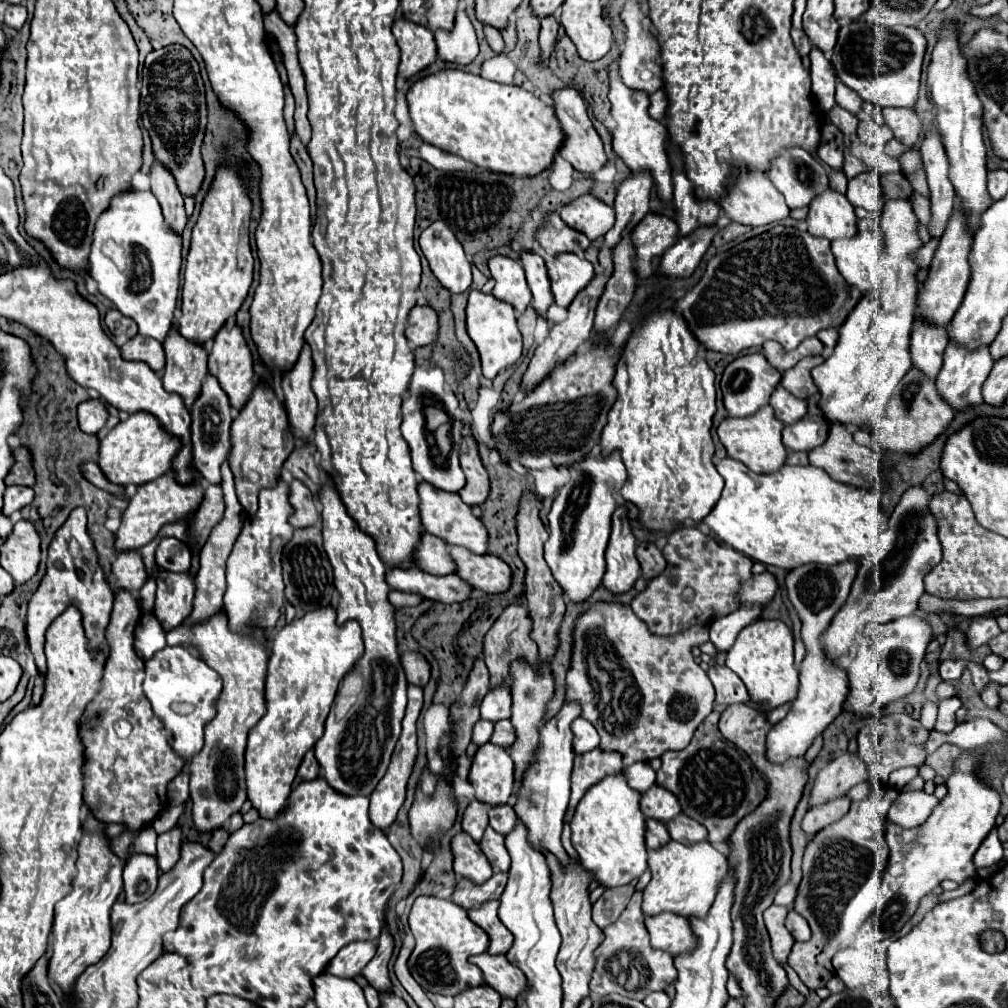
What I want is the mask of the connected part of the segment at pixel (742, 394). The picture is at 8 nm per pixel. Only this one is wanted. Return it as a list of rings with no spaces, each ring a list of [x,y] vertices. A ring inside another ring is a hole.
[[[745,354],[735,358],[721,376],[721,392],[723,392],[723,406],[729,416],[751,416],[755,410],[767,404],[771,392],[781,382],[781,372],[771,368],[763,354]]]

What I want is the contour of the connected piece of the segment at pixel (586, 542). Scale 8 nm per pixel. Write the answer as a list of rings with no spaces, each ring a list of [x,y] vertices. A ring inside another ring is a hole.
[[[617,452],[607,458],[589,456],[571,468],[569,482],[557,492],[549,512],[549,540],[545,542],[545,560],[555,580],[573,604],[589,602],[605,574],[605,548],[611,534],[611,514],[617,508],[617,490],[627,478]]]

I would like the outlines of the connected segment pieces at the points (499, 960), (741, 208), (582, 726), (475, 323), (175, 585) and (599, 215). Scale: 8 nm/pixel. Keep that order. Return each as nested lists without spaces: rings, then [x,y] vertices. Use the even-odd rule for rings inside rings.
[[[483,952],[475,958],[471,958],[475,966],[481,968],[485,984],[495,988],[503,998],[517,998],[525,990],[525,976],[519,968],[511,966],[503,954],[489,954]]]
[[[747,170],[741,172],[733,184],[729,186],[729,194],[723,198],[721,202],[721,208],[725,210],[725,214],[733,220],[733,222],[739,222],[739,224],[747,224],[747,226],[767,226],[767,224],[773,224],[773,222],[781,222],[789,216],[789,206],[785,204],[783,196],[779,194],[779,190],[775,190],[775,186],[771,184],[771,180],[767,176],[763,176],[761,172],[753,172],[753,170]]]
[[[577,718],[575,722],[571,722],[571,732],[573,732],[573,752],[575,754],[585,754],[599,746],[599,734],[591,722]]]
[[[471,290],[467,304],[467,334],[479,350],[481,372],[485,378],[495,378],[499,370],[515,364],[521,356],[521,334],[517,330],[515,310],[509,302],[497,300],[491,294]]]
[[[159,570],[157,576],[157,600],[155,600],[155,618],[161,628],[173,630],[179,622],[185,622],[191,614],[195,596],[195,580],[185,574],[173,574]]]
[[[585,194],[563,206],[561,220],[567,226],[583,232],[589,240],[597,240],[615,224],[615,212],[599,198]]]

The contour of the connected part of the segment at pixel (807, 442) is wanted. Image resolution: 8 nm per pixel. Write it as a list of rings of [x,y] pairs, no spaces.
[[[813,394],[811,398],[807,398],[805,418],[783,428],[781,436],[783,436],[783,444],[787,450],[809,452],[825,442],[829,434],[829,424],[825,422],[817,402],[819,402],[819,394]]]

